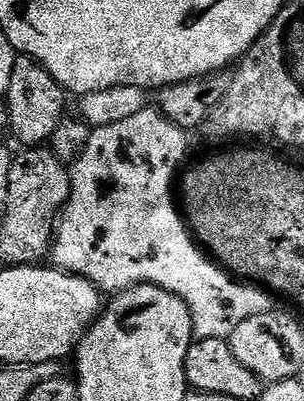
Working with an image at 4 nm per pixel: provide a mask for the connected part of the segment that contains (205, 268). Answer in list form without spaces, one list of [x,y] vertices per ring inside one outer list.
[[[148,108],[137,112],[137,116],[129,116],[127,120],[117,120],[117,124],[94,127],[94,129],[90,131],[85,148],[79,153],[79,157],[74,160],[73,165],[70,167],[71,196],[67,200],[61,217],[58,219],[57,229],[51,243],[49,258],[50,261],[55,261],[52,263],[54,263],[58,269],[66,270],[68,274],[75,274],[79,278],[89,280],[103,292],[107,292],[107,290],[111,290],[110,292],[118,292],[128,290],[131,286],[142,286],[144,284],[165,288],[169,292],[176,294],[187,306],[191,313],[191,328],[196,339],[226,339],[243,320],[248,320],[249,317],[260,316],[262,313],[270,311],[273,306],[273,303],[271,303],[272,295],[258,285],[236,280],[232,275],[228,274],[222,266],[216,264],[204,253],[199,243],[192,238],[190,230],[187,229],[187,223],[184,222],[180,207],[173,197],[173,183],[176,181],[177,171],[184,165],[183,157],[187,154],[187,138],[188,135],[180,126],[170,122],[166,116],[160,114],[158,109],[155,108]]]

